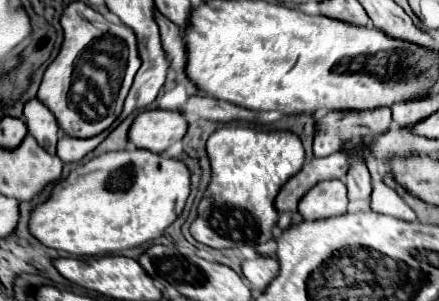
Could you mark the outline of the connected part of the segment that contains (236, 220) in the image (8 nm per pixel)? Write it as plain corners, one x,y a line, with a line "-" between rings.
225,126
217,129
215,133
209,135
207,145
205,145
209,163
211,163
211,183
205,191
203,201
199,203
197,209
197,219
191,223
191,235
195,241
213,247
213,249
231,249
239,245
263,245
271,241
271,231
277,223
277,209
273,205
279,189
287,179
291,179
297,171
301,171
305,163
305,149
301,139
285,130
263,130
256,126

